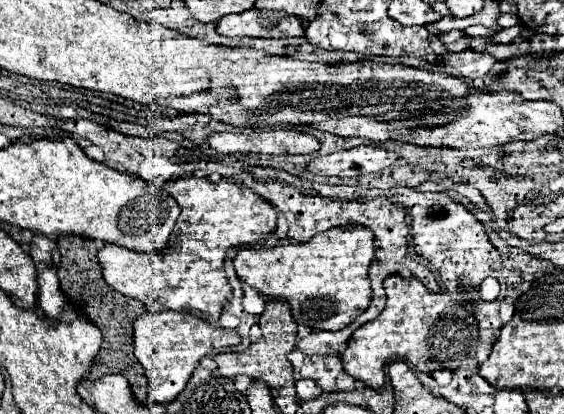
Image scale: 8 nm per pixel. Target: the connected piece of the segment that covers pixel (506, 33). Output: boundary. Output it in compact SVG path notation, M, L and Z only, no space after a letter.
M517 24L509 28L502 28L501 31L491 36L491 39L494 42L509 43L514 38L520 36L522 33L522 30L523 30L523 27L520 24Z

